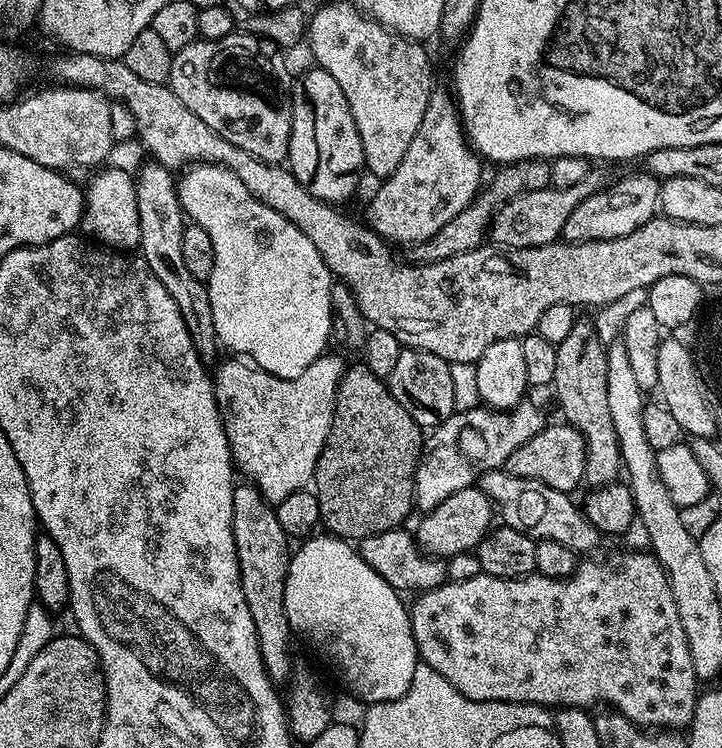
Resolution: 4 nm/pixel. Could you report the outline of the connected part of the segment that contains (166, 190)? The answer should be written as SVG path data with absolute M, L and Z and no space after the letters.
M147 162L135 173L136 197L138 198L138 230L140 231L139 255L150 266L154 278L166 286L170 298L178 306L178 314L182 314L182 322L186 322L186 330L190 330L190 342L194 342L194 350L200 359L211 362L216 356L218 341L214 330L214 309L210 306L210 294L205 281L194 278L186 261L182 259L182 234L186 227L184 208L180 205L178 180L173 169L155 162Z

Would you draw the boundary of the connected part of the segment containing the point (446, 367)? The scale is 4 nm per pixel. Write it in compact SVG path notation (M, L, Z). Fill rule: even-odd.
M401 347L398 362L394 365L394 370L390 370L386 383L398 406L403 406L406 414L410 414L410 418L414 418L414 422L419 424L421 429L431 430L438 427L456 411L451 364L438 358L438 354Z

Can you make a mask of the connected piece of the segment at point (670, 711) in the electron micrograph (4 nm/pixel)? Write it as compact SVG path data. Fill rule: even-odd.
M643 550L644 552L624 552L621 556L616 556L613 560L588 560L592 558L584 558L577 563L571 576L541 576L533 574L531 576L518 576L509 578L507 576L485 576L483 574L474 578L466 578L465 580L453 580L446 582L442 586L438 586L429 592L421 592L415 597L416 600L410 604L410 615L412 617L412 633L414 634L414 642L419 659L423 663L429 664L434 670L438 670L438 674L442 674L442 678L446 678L446 682L450 682L450 686L454 686L471 700L501 700L503 704L526 704L529 706L543 706L549 710L557 710L562 708L583 708L592 710L595 704L604 704L609 709L621 712L626 718L630 718L630 722L634 722L639 728L645 730L684 730L691 725L694 718L694 710L698 699L698 681L694 674L694 662L690 662L690 646L686 642L686 630L682 630L682 618L678 618L678 606L674 606L674 594L670 590L670 582L668 576L664 573L664 567L658 563L651 551Z

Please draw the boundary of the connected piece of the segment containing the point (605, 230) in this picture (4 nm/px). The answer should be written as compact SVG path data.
M640 170L633 176L624 176L620 181L612 182L607 188L592 197L582 201L569 218L566 219L563 239L568 242L578 240L609 240L610 238L622 238L638 226L642 226L647 220L657 215L660 203L661 181L647 171Z

